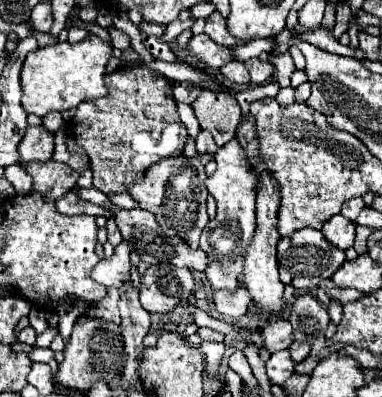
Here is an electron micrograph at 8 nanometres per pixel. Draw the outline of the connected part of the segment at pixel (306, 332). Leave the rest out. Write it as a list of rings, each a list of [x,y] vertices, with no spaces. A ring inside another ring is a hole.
[[[298,296],[296,302],[290,306],[290,316],[288,316],[292,328],[294,328],[294,338],[296,340],[308,340],[312,342],[312,352],[310,356],[296,364],[296,372],[300,374],[310,374],[316,368],[316,362],[332,354],[334,348],[326,348],[326,326],[330,322],[326,308],[320,306],[320,302],[310,296]]]

